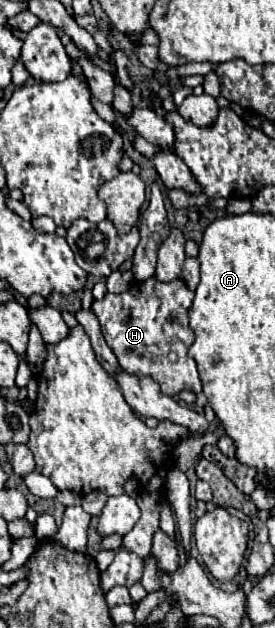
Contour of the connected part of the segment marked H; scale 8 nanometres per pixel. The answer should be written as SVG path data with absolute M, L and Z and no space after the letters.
M151 277L143 283L133 283L125 293L107 293L101 303L93 301L91 309L97 315L101 333L119 359L123 371L131 371L131 375L139 375L139 379L155 379L161 391L173 397L185 389L201 393L197 363L187 353L195 339L189 329L189 309L193 297L195 293L181 279L163 283Z

